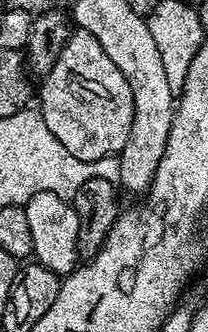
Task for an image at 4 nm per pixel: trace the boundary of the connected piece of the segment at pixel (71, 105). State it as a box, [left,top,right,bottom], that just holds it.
[37,28,133,161]

